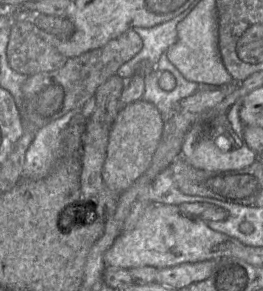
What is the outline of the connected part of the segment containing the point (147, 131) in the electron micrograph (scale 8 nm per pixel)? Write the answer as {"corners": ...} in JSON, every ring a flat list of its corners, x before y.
{"corners":[[138,100,121,107,110,127,102,177,106,187,121,195,149,168,163,133,164,118,150,102]]}

